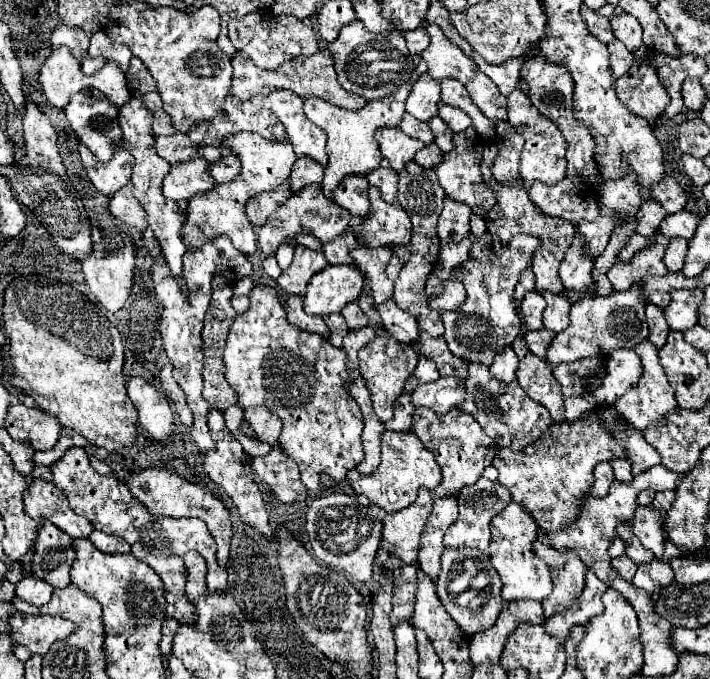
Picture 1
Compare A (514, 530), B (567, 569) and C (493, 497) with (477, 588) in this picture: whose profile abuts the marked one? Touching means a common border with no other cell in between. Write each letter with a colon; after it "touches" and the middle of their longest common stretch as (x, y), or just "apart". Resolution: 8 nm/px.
A: touches (499, 577)
B: apart
C: touches (454, 548)

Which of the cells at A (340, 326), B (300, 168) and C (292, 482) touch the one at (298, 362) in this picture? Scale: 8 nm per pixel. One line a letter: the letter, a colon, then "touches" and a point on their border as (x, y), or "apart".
A: touches (332, 344)
B: apart
C: touches (294, 462)

